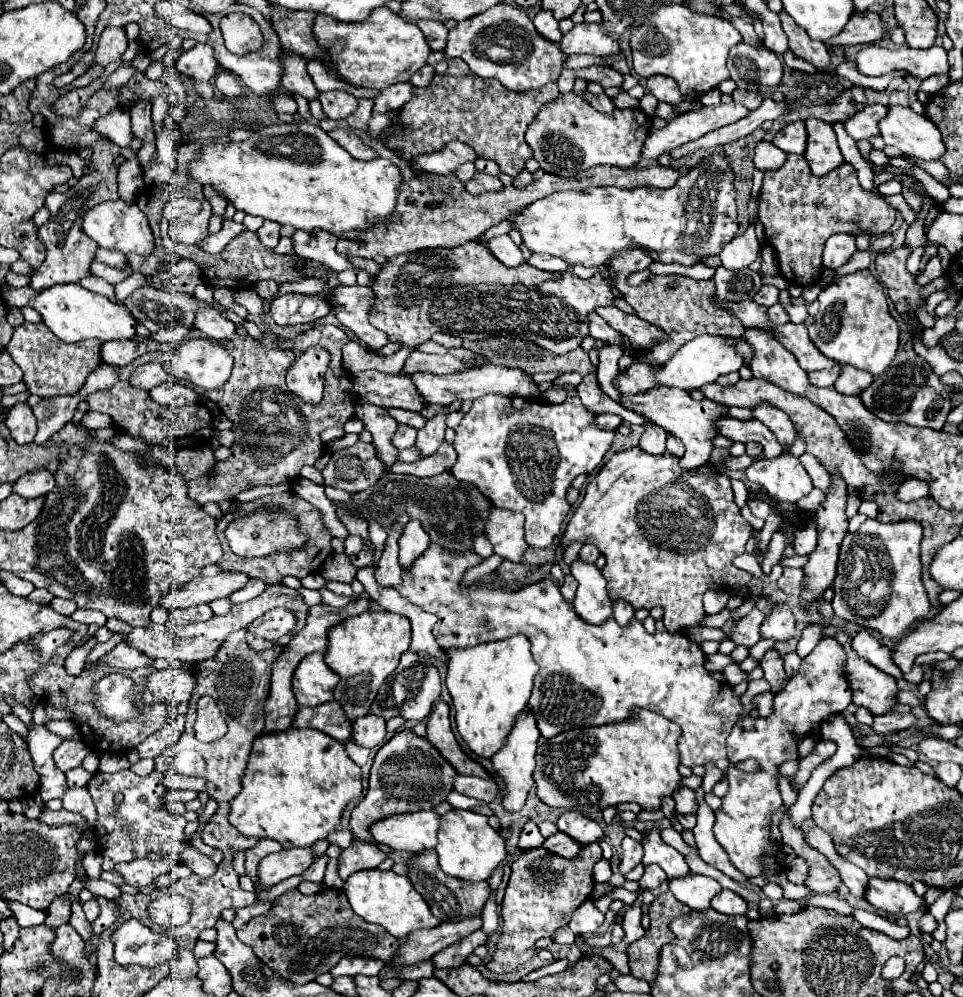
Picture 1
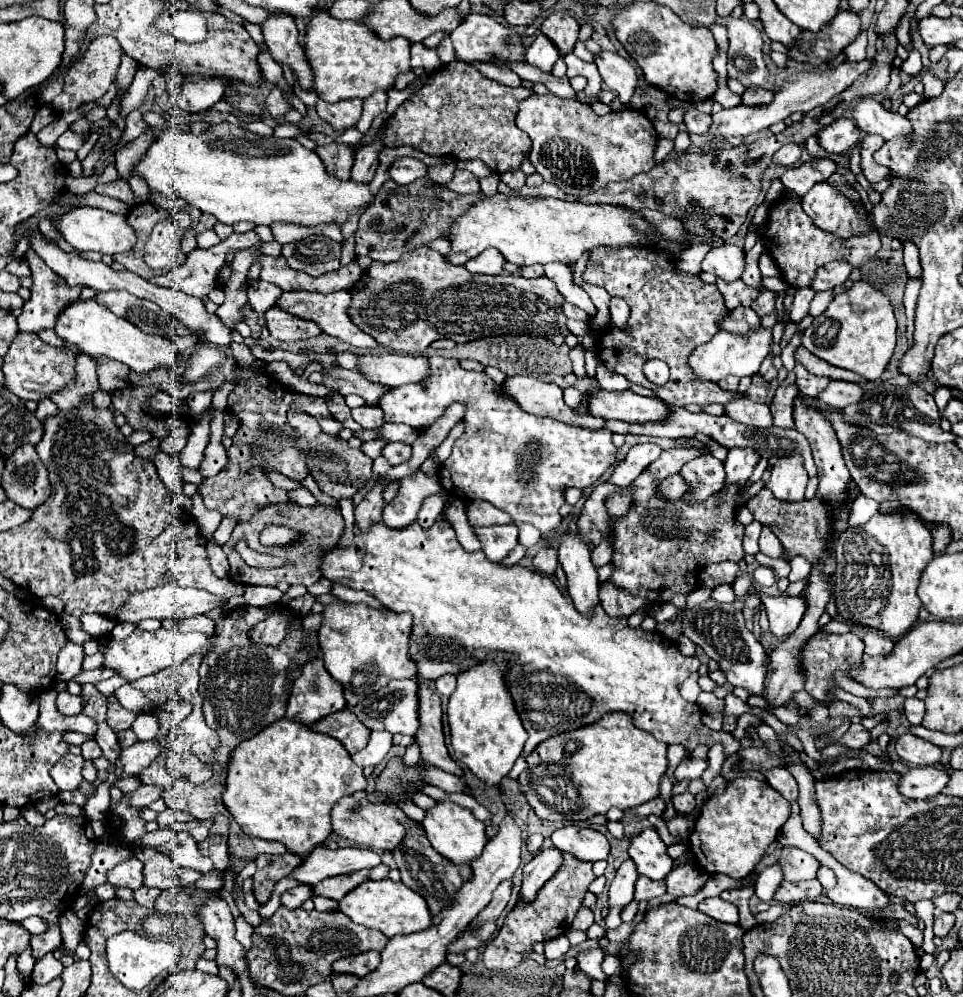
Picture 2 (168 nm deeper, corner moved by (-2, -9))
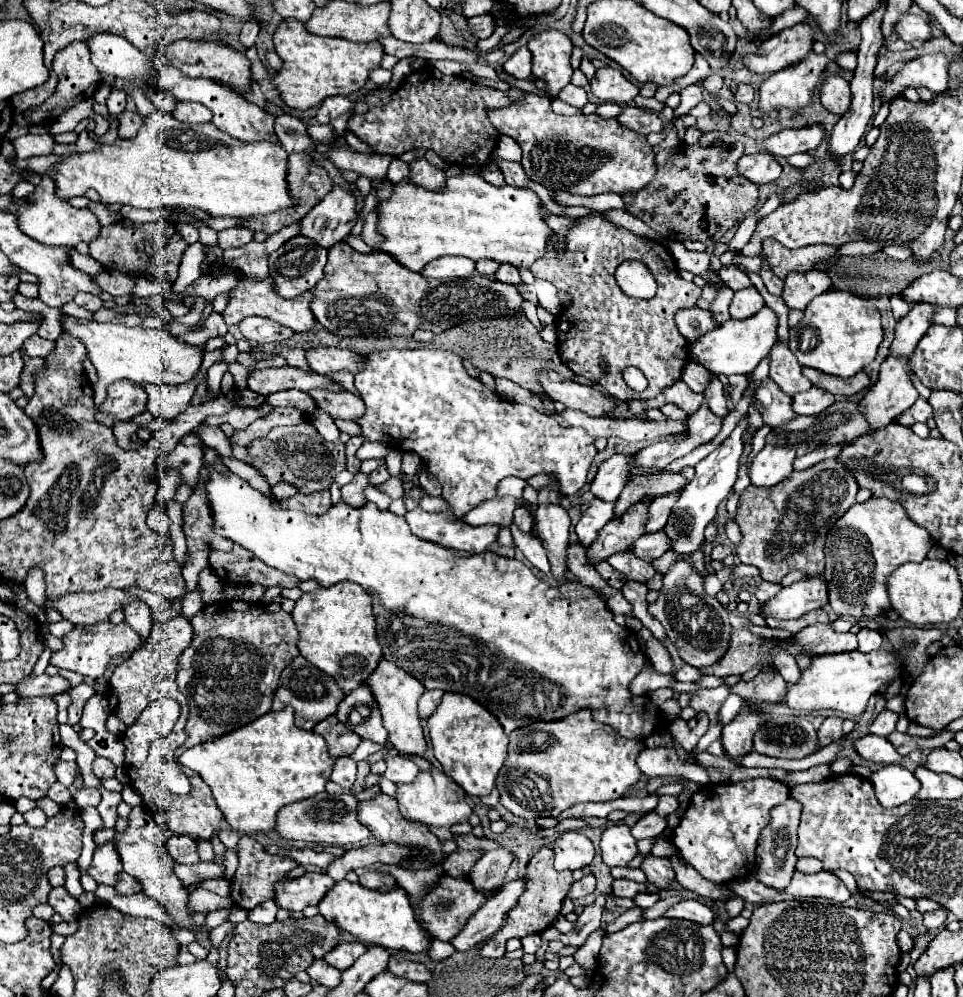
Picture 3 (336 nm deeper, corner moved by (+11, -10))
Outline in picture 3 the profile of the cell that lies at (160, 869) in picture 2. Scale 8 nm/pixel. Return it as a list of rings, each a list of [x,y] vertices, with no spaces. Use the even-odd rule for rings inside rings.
[[[121,872],[117,878],[117,884],[115,884],[115,890],[123,896],[131,896],[131,894],[137,894],[141,890],[141,882],[137,882],[137,878]]]

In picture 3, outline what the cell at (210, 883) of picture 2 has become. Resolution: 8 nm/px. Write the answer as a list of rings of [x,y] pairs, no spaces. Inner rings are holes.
[[[195,888],[189,894],[189,910],[193,910],[193,914],[209,914],[213,910],[225,910],[231,906],[233,902],[229,898],[217,896],[205,888]]]

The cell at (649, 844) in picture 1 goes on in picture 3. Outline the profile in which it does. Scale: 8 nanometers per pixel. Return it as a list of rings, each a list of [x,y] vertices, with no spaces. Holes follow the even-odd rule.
[[[613,824],[601,834],[601,858],[609,868],[627,866],[637,854],[637,840],[631,836],[629,826]]]

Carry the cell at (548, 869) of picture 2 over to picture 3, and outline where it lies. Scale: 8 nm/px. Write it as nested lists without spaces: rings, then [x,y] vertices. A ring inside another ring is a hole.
[[[513,880],[509,884],[505,884],[501,890],[497,890],[497,894],[493,898],[489,898],[481,910],[477,910],[477,914],[473,914],[473,918],[469,918],[469,922],[465,924],[465,930],[461,930],[461,934],[457,934],[457,938],[453,938],[453,946],[457,952],[465,952],[469,948],[473,948],[479,942],[489,940],[501,926],[505,914],[517,904],[519,894],[525,890],[525,880]]]

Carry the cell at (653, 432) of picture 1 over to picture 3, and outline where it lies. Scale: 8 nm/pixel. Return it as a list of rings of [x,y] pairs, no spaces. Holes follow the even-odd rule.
[[[615,454],[609,460],[605,460],[591,482],[589,492],[597,494],[597,498],[605,502],[615,502],[629,476],[627,464],[629,464],[629,458],[625,454]]]

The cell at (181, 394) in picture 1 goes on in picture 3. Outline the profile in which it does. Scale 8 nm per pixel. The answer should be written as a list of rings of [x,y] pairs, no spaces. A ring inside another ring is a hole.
[[[129,380],[113,382],[107,388],[107,398],[101,406],[95,406],[97,422],[103,426],[113,426],[117,422],[131,420],[133,416],[147,410],[147,394],[139,384]]]

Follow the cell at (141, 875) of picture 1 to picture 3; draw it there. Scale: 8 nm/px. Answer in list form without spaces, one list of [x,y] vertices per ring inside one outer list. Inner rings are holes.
[[[105,842],[101,846],[95,848],[93,854],[93,862],[89,866],[89,876],[99,882],[99,884],[107,884],[107,886],[115,886],[119,872],[123,870],[119,854],[113,846],[113,842]]]

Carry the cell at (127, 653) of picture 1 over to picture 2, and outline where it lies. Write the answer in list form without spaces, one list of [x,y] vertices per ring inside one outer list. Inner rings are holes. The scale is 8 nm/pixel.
[[[100,667],[100,669],[92,669],[92,671],[82,671],[80,675],[76,675],[74,679],[80,683],[80,685],[84,685],[84,683],[92,683],[92,685],[96,685],[98,681],[102,681],[102,679],[110,679],[110,677],[114,677],[116,673],[112,671],[112,669],[106,669],[106,667]]]

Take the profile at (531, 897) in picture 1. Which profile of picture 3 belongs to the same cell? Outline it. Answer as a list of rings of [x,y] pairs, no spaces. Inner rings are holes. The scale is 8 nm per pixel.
[[[547,846],[539,848],[533,854],[533,858],[527,862],[527,868],[525,868],[525,892],[517,900],[517,906],[513,906],[513,910],[509,910],[509,914],[505,916],[501,930],[483,944],[481,956],[501,958],[505,954],[505,942],[509,938],[525,938],[525,934],[539,934],[545,928],[549,928],[555,922],[555,918],[559,916],[561,902],[567,896],[571,884],[573,884],[573,876],[569,870],[557,872],[553,868],[553,850]]]

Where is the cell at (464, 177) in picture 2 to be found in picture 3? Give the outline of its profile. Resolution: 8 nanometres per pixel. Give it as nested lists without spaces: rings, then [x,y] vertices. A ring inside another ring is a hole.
[[[417,158],[409,162],[409,166],[411,166],[409,180],[415,182],[417,186],[423,186],[427,190],[439,190],[445,186],[445,172],[431,166],[425,158]]]

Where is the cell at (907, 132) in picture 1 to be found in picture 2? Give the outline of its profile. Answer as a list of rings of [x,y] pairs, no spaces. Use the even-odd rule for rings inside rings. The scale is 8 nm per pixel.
[[[862,99],[854,107],[854,121],[860,127],[860,131],[868,135],[882,135],[886,141],[894,137],[904,137],[910,141],[914,135],[910,119],[896,111],[884,109],[882,103],[874,99]]]

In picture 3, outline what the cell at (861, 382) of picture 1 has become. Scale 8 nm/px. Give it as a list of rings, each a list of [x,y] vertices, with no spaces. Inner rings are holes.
[[[811,388],[807,392],[799,392],[793,396],[793,412],[803,416],[821,414],[825,408],[829,408],[835,402],[835,396],[821,388]]]

